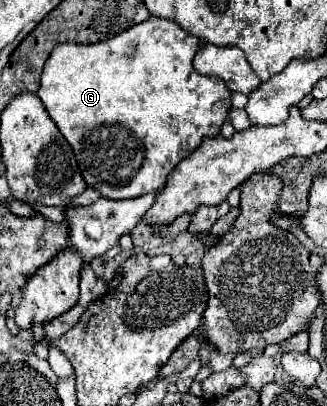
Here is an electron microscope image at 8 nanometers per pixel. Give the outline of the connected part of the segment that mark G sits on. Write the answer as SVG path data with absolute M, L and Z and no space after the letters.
M151 16L149 20L131 26L129 30L117 34L117 36L111 38L111 40L97 42L97 44L91 44L91 46L89 46L89 44L75 44L75 42L59 44L59 46L51 52L51 56L49 56L49 60L47 60L47 64L45 64L43 76L41 76L41 88L39 88L37 96L39 96L41 102L45 104L49 116L55 120L59 132L61 132L61 134L65 136L65 140L71 144L85 184L87 184L89 188L95 188L103 198L109 198L109 200L125 200L125 198L137 198L137 196L143 196L143 194L149 194L149 192L155 192L155 190L163 188L167 176L173 172L173 168L179 164L181 158L189 156L189 154L201 144L201 140L203 140L205 136L209 136L209 138L219 136L219 130L221 130L221 126L223 126L223 122L225 122L225 118L227 118L227 112L229 112L229 108L231 108L231 90L229 90L217 76L201 76L201 74L193 68L193 58L195 58L195 54L201 50L201 44L205 44L205 42L199 40L197 36L187 34L177 22Z

